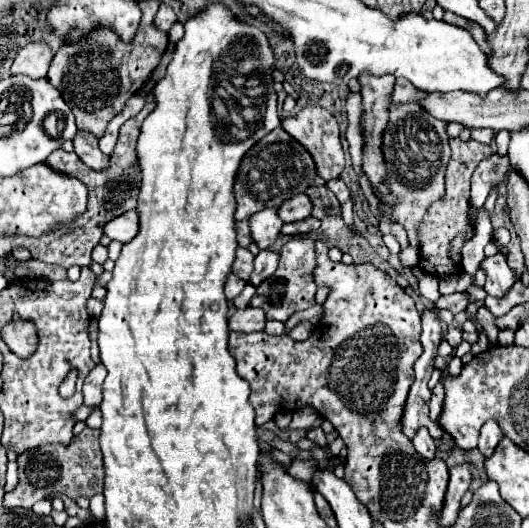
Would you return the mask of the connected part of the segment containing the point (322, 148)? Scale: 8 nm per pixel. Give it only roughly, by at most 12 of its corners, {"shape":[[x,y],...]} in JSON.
{"shape":[[305,106],[281,128],[315,158],[319,176],[345,166],[339,124],[329,110]]}

